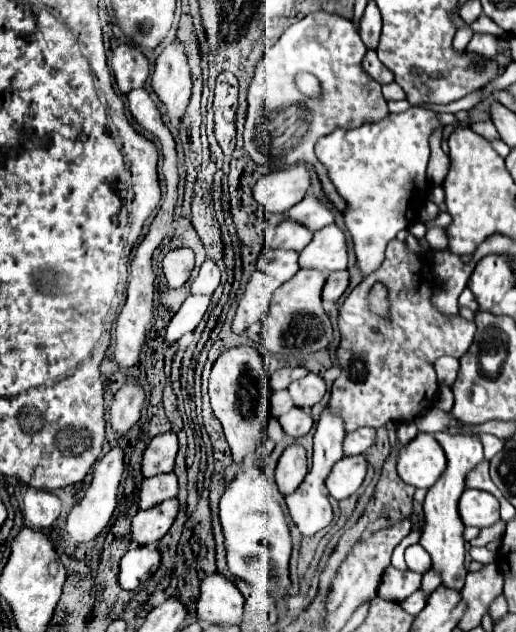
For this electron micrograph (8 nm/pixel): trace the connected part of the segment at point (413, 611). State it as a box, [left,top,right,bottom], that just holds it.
[400,591,426,615]

